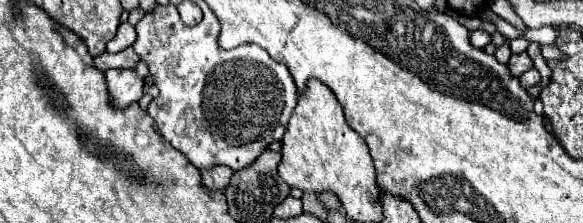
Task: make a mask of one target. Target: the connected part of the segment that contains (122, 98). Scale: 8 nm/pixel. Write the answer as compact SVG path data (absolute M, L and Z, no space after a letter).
M113 68L105 72L105 80L109 88L109 102L115 108L127 108L143 96L143 80L137 78L135 70Z

